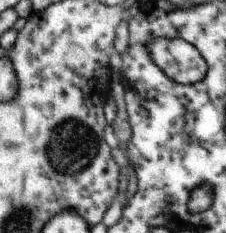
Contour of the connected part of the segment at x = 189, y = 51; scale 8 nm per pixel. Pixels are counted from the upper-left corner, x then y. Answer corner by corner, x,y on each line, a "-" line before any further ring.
149,39
147,54
157,69
176,83
192,85
205,78
207,63
202,54
183,39

